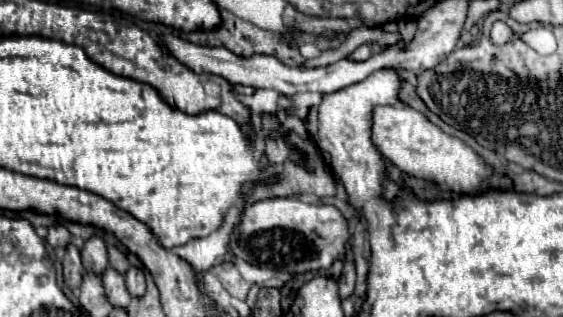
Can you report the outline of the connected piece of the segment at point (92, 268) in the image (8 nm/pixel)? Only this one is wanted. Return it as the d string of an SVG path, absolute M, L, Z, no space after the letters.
M92 235L84 247L82 247L82 263L84 269L88 273L96 273L102 275L102 271L108 267L108 253L106 253L106 245L98 235Z

